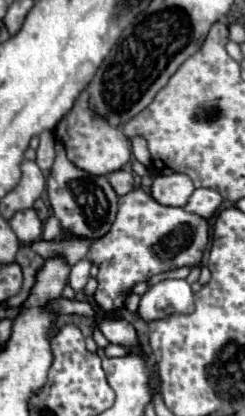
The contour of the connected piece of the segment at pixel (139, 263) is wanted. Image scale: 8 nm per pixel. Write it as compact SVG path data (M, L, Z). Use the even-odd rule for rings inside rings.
M144 189L122 195L118 217L110 233L96 241L88 251L88 259L100 265L98 289L94 293L100 309L120 309L124 303L122 291L130 289L134 283L148 281L156 273L198 265L208 245L208 231L210 225L204 217L188 213L182 207L160 205Z

